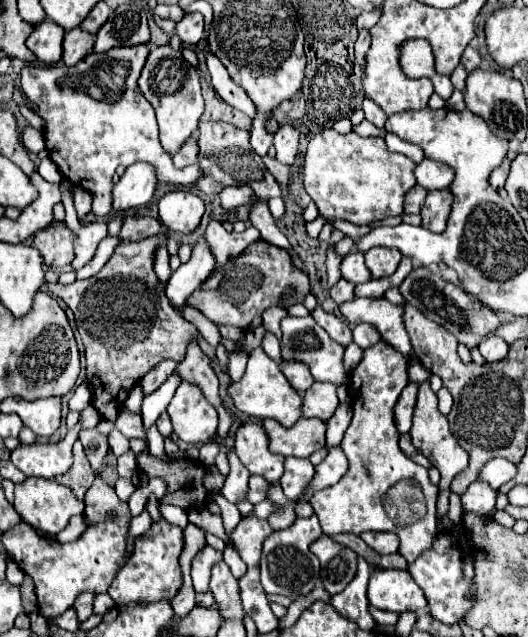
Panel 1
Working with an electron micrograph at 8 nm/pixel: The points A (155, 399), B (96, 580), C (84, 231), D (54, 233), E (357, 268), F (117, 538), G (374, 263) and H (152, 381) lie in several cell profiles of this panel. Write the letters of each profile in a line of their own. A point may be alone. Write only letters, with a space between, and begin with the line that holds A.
A
B F
C
D
E
G
H

